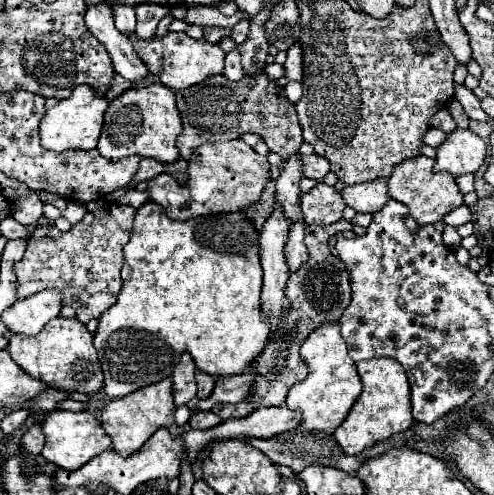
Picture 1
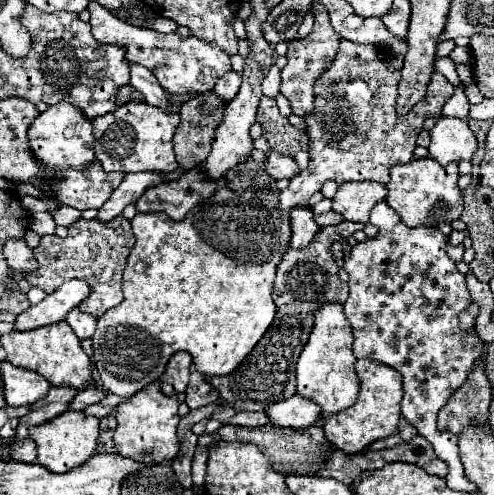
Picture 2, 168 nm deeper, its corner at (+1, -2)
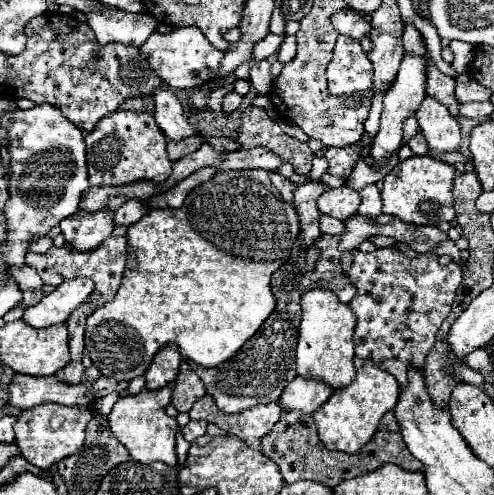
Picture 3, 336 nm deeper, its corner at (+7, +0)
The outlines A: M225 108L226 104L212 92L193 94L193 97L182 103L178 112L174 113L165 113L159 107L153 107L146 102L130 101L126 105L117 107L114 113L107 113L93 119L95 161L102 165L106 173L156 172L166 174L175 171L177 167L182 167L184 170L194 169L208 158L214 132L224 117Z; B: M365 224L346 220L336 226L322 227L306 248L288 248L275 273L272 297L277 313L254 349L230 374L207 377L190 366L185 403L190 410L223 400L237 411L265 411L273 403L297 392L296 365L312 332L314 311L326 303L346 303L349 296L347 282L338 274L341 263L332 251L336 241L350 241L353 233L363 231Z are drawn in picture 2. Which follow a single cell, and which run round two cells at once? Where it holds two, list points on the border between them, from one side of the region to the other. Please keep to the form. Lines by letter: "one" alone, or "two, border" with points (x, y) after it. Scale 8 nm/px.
A: two, border (177, 112), (179, 122), (172, 136), (172, 149), (175, 161), (179, 166)
B: two, border (206, 376), (205, 379), (221, 399)

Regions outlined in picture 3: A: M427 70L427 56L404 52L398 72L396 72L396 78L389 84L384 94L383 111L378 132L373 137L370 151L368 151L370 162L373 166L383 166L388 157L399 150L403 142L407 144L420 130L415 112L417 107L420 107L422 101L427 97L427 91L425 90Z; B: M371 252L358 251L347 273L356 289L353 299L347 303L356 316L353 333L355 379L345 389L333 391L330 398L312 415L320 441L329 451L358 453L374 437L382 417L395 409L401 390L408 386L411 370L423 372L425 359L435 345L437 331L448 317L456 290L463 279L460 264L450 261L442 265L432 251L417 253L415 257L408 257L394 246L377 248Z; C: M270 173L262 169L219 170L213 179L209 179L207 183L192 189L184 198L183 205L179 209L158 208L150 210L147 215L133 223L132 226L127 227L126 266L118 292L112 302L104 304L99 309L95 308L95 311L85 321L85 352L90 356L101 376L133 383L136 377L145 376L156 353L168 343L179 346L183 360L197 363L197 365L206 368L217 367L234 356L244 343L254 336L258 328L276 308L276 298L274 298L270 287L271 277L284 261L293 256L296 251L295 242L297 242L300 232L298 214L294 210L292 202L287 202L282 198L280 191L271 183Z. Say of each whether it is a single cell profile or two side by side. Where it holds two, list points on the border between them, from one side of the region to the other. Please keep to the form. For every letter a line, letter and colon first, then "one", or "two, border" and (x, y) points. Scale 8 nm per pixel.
A: two, border (414, 113), (402, 123), (401, 139), (403, 141)
B: two, border (355, 356), (372, 360), (382, 369), (387, 370), (395, 378), (397, 385), (401, 389)
C: one

